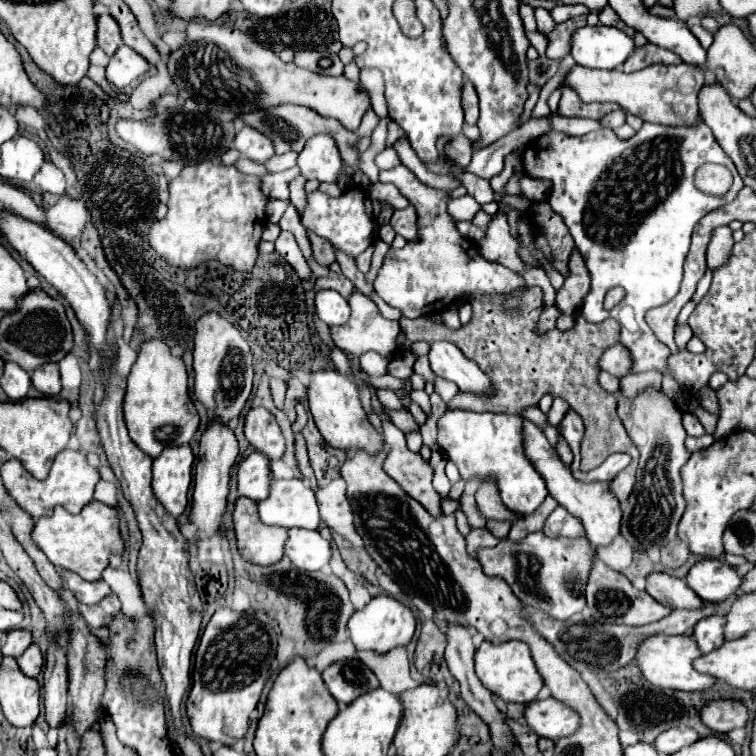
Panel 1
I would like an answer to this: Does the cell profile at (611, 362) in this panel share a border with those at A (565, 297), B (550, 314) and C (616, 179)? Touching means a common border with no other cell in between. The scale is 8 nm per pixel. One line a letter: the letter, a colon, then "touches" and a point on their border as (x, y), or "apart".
A: apart
B: apart
C: touches (630, 354)

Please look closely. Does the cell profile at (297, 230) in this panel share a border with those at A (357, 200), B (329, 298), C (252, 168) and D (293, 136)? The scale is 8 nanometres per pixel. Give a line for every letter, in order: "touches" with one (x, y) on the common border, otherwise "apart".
A: touches (302, 224)
B: apart
C: apart
D: apart

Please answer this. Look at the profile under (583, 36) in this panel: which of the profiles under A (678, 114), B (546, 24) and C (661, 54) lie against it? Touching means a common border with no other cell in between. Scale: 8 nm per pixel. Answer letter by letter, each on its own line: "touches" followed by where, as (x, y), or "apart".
A: touches (596, 69)
B: apart
C: touches (627, 58)

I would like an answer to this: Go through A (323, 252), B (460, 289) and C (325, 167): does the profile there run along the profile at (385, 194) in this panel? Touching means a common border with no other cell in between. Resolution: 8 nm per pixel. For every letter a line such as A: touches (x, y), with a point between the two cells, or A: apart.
A: apart
B: touches (398, 189)
C: apart

